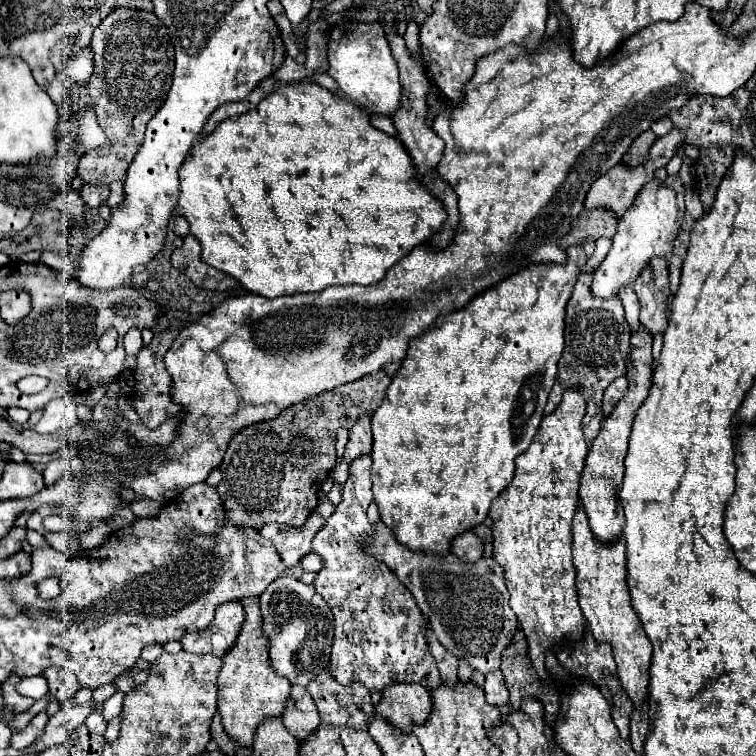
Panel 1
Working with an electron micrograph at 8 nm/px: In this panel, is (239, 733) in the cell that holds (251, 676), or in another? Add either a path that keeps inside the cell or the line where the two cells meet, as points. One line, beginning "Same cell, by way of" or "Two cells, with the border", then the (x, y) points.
Same cell, by way of (249, 712), (238, 724)

